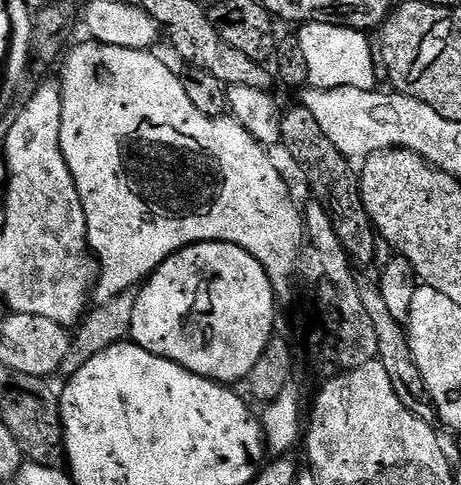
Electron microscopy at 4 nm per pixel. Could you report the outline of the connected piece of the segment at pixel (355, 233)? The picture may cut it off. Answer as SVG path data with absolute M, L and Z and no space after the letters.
M301 105L286 108L279 124L279 137L282 146L287 146L291 159L303 170L307 183L311 186L314 202L319 203L331 215L332 223L336 227L337 237L342 241L345 253L356 268L371 267L375 263L375 243L377 232L371 224L369 213L363 204L359 192L359 176L352 160L345 158L341 149L325 137L321 125Z

